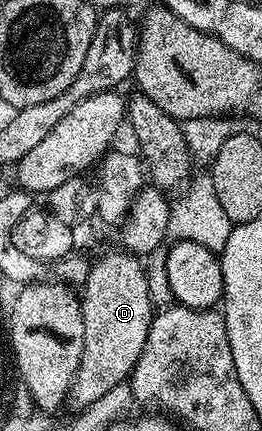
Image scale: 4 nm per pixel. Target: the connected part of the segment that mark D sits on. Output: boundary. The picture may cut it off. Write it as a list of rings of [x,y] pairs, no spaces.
[[[118,249],[101,255],[90,262],[89,272],[83,284],[79,298],[83,317],[83,351],[79,361],[78,372],[70,385],[68,402],[74,403],[77,409],[90,407],[103,393],[107,393],[119,383],[126,382],[132,374],[133,367],[138,363],[139,354],[146,344],[147,333],[150,331],[150,321],[155,314],[149,291],[149,280],[146,268],[134,254]]]

